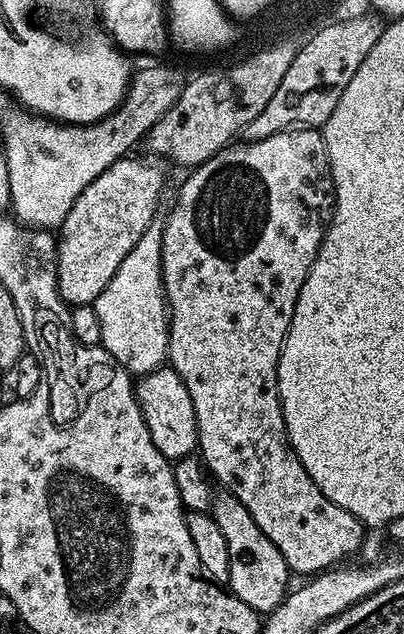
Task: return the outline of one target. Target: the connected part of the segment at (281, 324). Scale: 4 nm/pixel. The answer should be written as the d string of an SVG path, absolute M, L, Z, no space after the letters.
M295 126L272 134L263 140L235 143L218 151L189 173L190 176L182 184L178 197L174 200L174 209L169 209L164 226L164 242L162 243L162 285L166 291L166 307L170 313L170 351L169 367L180 374L180 382L188 386L188 398L192 398L192 406L196 410L196 426L198 427L198 447L202 463L206 465L211 477L225 491L231 492L256 518L256 526L272 538L272 546L280 550L284 562L290 567L291 573L310 578L341 565L345 556L350 556L362 544L368 535L367 529L352 514L345 512L336 502L332 502L312 482L308 470L300 462L300 458L286 437L286 423L282 417L282 403L278 397L278 359L284 346L284 338L288 334L288 326L292 322L292 314L296 306L296 298L300 294L300 286L304 286L304 278L310 273L312 262L326 236L326 227L334 211L334 179L330 176L330 160L326 157L326 147L321 131L317 128Z

